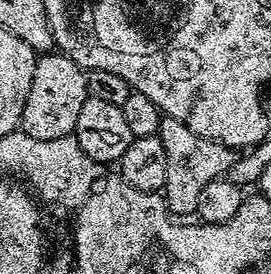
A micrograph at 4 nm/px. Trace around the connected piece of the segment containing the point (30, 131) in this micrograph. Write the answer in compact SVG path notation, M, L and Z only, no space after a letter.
M42 53L34 60L32 89L28 89L28 101L24 101L21 130L28 137L40 137L40 141L52 141L52 137L74 134L76 117L88 98L86 71L76 61L61 53Z

